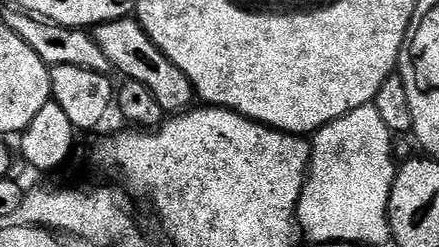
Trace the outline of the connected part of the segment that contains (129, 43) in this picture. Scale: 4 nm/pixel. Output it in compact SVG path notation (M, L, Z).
M129 16L113 22L103 22L95 27L94 37L98 48L106 52L109 65L115 69L117 66L124 73L125 79L146 84L146 88L154 92L158 104L162 104L165 115L175 116L193 109L198 95L190 80L184 75L182 68L178 68L178 64L170 61L158 48L158 44L150 40L150 36L135 17Z

